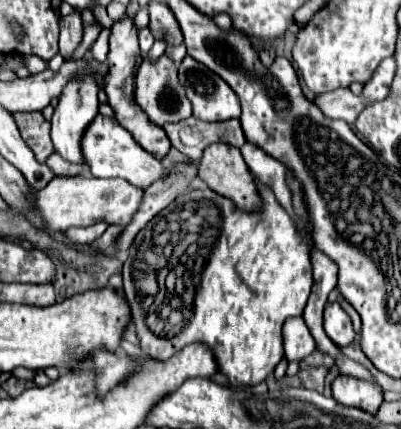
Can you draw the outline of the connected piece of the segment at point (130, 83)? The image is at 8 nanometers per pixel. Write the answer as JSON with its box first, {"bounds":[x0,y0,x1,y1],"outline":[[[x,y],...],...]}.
{"bounds":[106,17,170,159],"outline":[[[122,17],[120,21],[116,21],[110,29],[110,53],[108,53],[108,61],[110,63],[110,83],[106,83],[106,95],[108,95],[108,103],[110,107],[114,109],[116,113],[116,119],[122,127],[126,127],[134,139],[154,157],[162,159],[168,155],[170,151],[170,139],[168,135],[164,133],[162,127],[154,127],[154,123],[150,123],[146,119],[146,113],[136,105],[134,101],[134,93],[132,93],[132,87],[134,87],[134,75],[136,75],[136,69],[138,69],[138,63],[140,63],[140,47],[138,47],[138,29],[134,25],[134,21],[130,17]]]}

